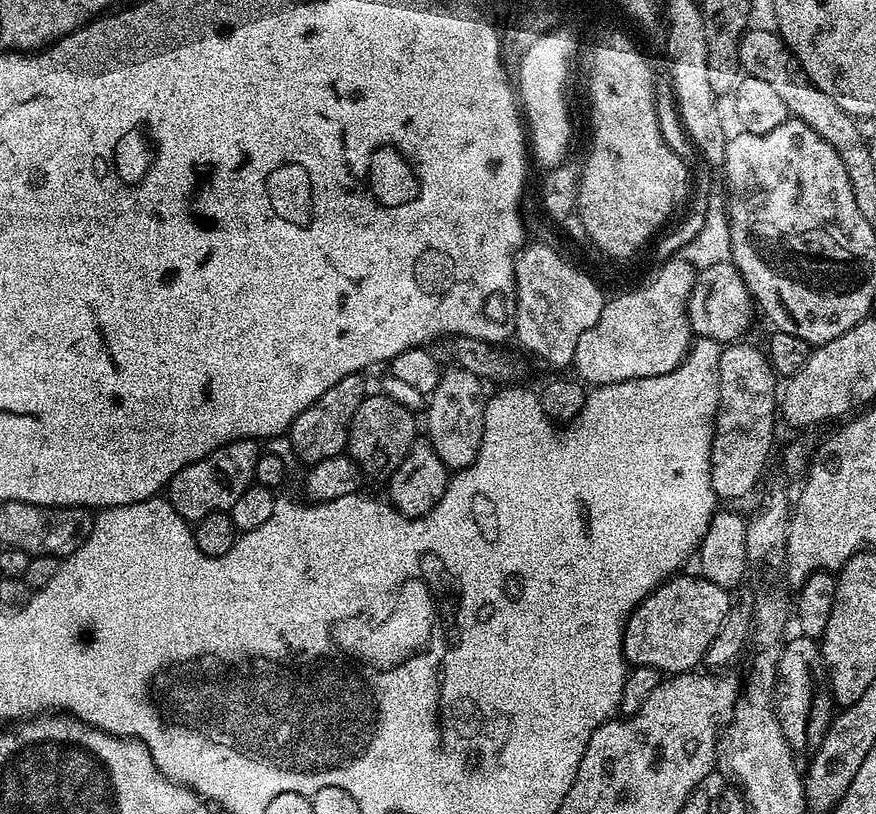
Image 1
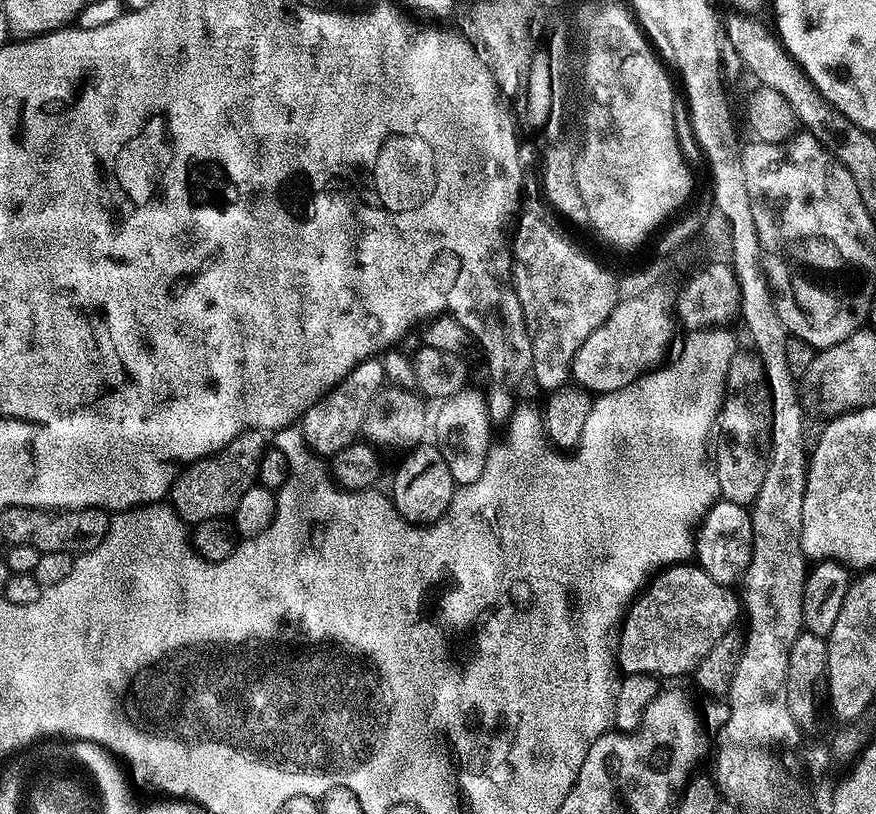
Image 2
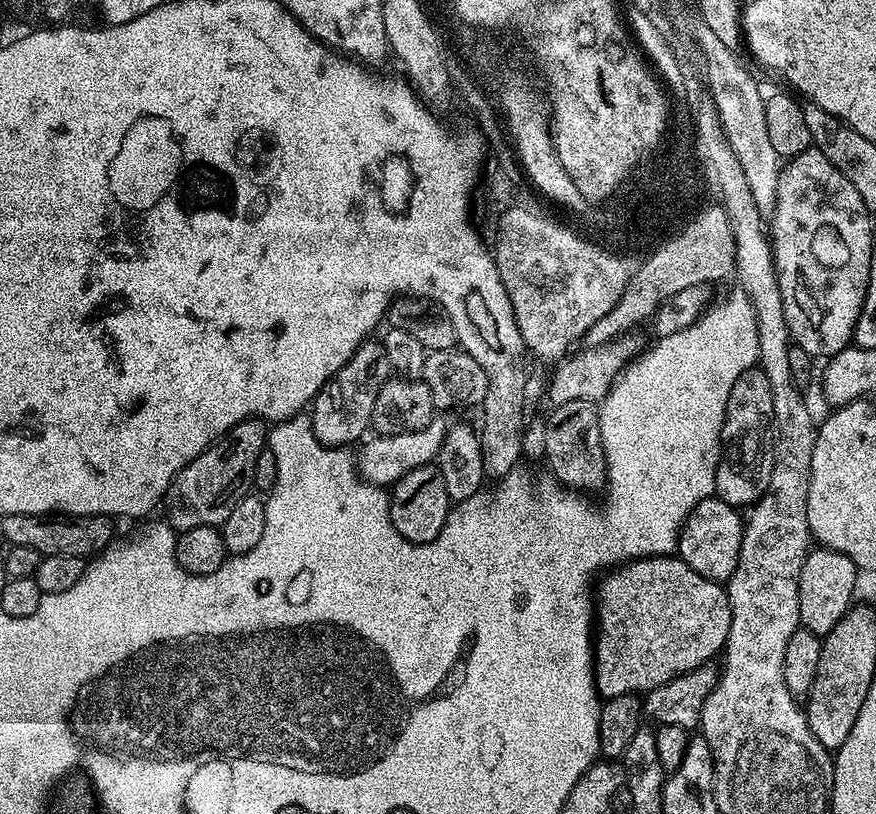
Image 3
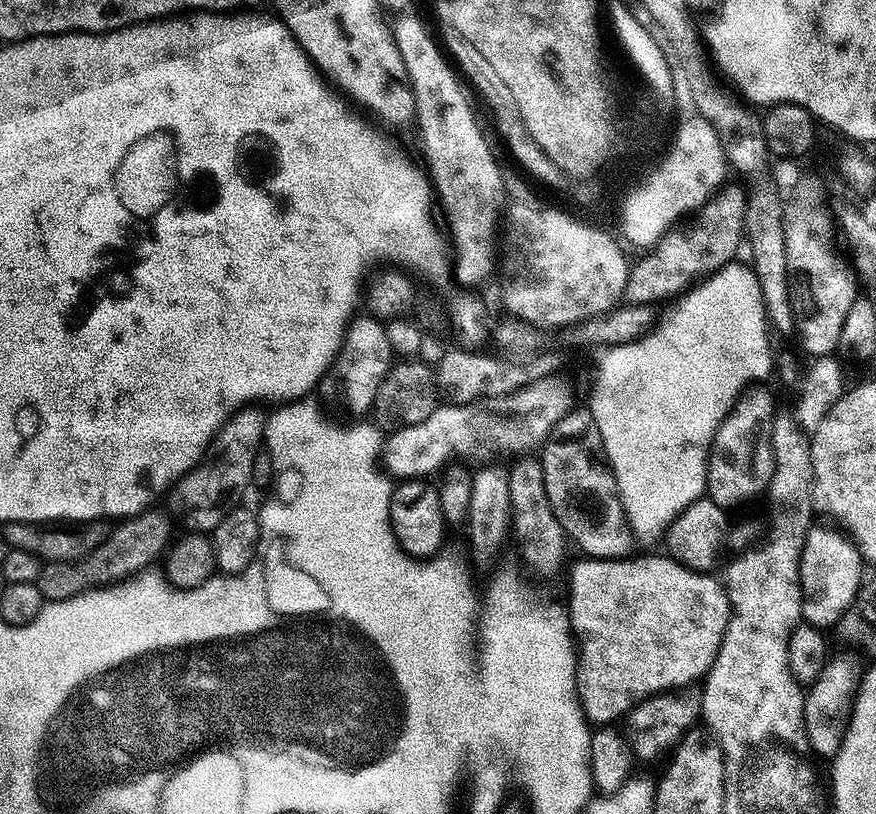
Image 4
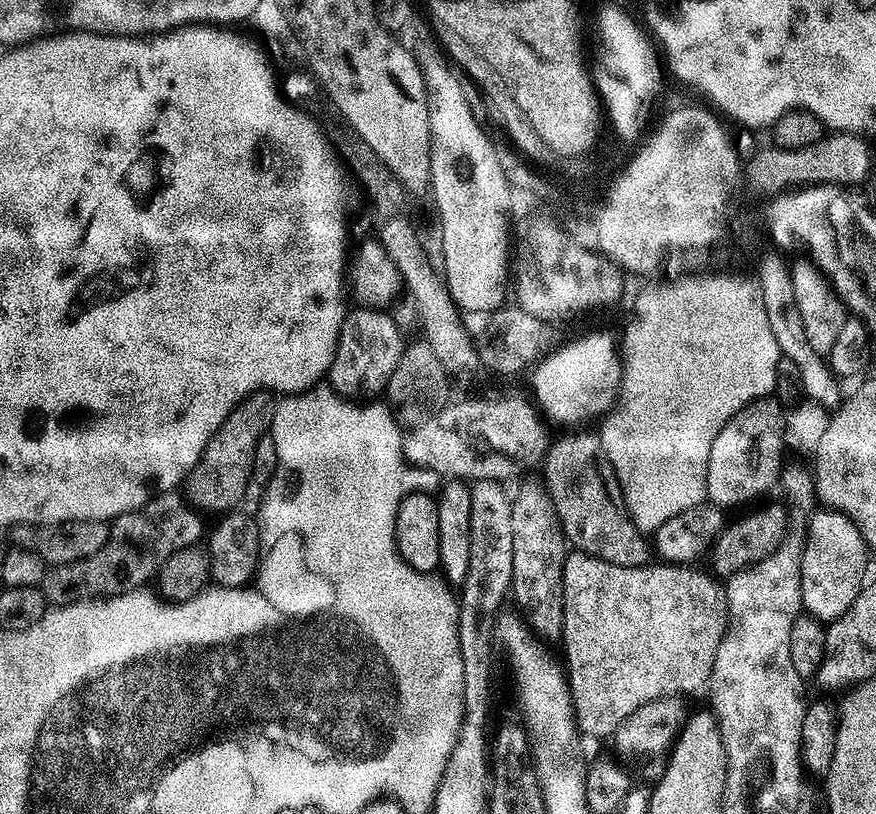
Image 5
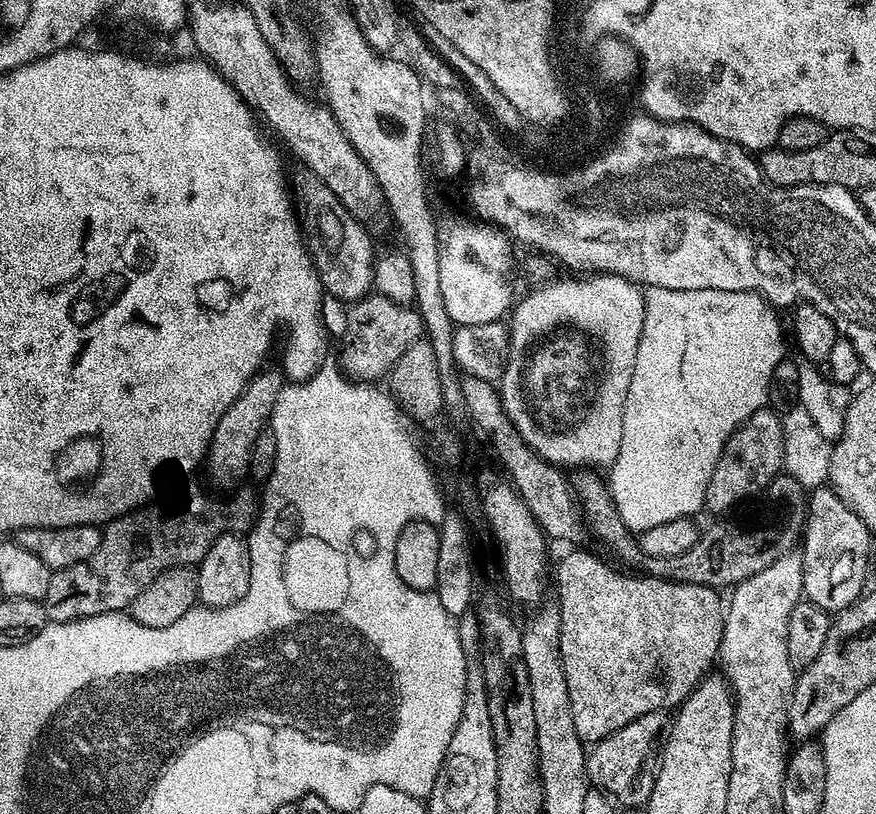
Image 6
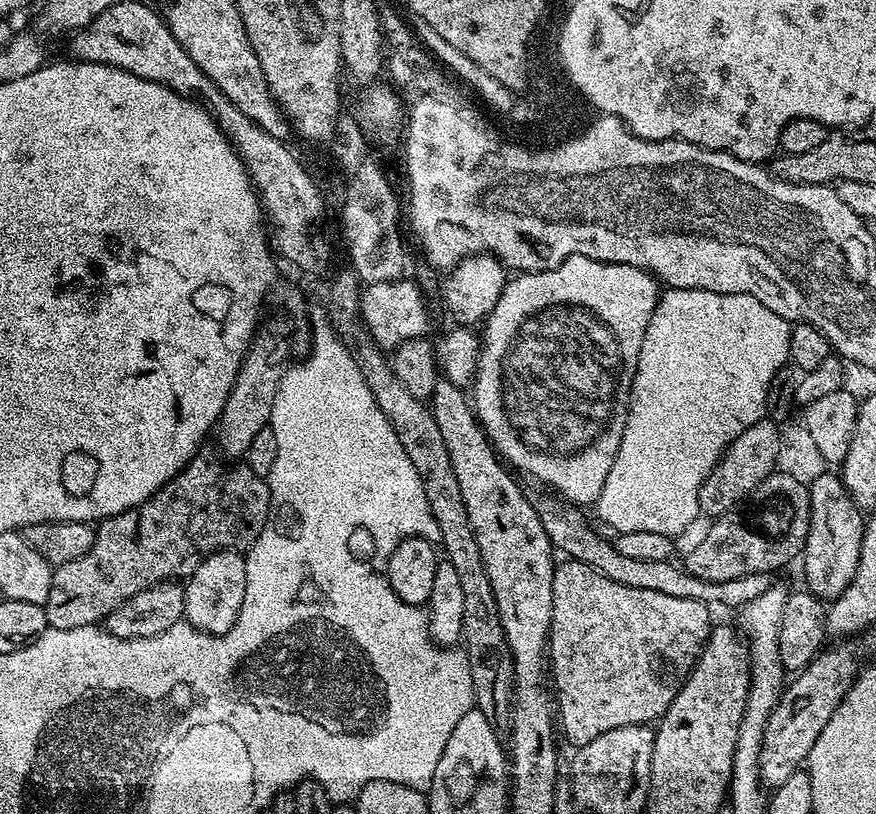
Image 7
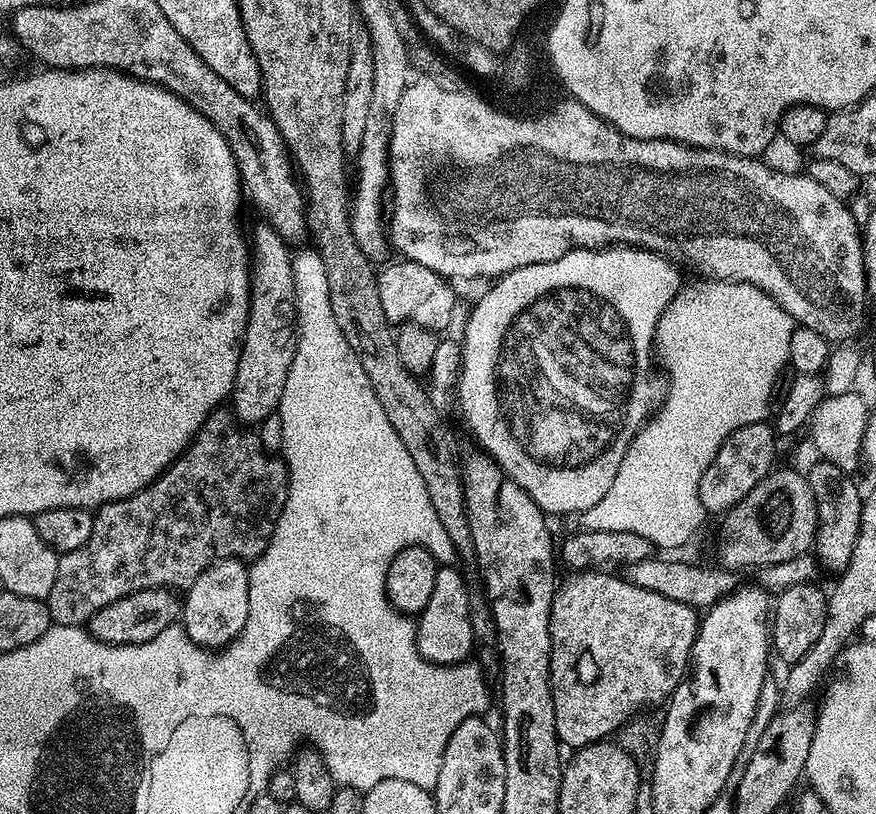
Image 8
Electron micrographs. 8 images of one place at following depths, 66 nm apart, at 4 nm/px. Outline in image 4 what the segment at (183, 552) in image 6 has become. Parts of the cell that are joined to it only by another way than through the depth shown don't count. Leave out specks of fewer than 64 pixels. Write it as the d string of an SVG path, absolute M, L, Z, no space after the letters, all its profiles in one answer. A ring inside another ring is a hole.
M145 510L139 516L129 516L117 528L111 529L110 535L103 544L99 544L90 555L79 562L71 564L45 563L40 569L38 592L45 601L65 600L89 588L102 586L123 578L131 577L143 571L156 557L169 547L169 517L157 510ZM168 519L168 520L167 520ZM161 551L161 552L160 552ZM45 596L45 597L44 597Z

